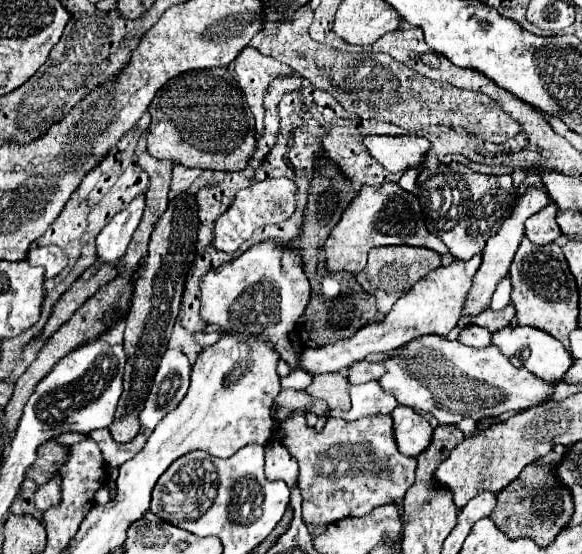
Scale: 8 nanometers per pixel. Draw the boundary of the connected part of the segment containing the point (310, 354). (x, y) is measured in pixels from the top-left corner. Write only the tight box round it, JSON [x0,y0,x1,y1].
[301,254,481,374]

